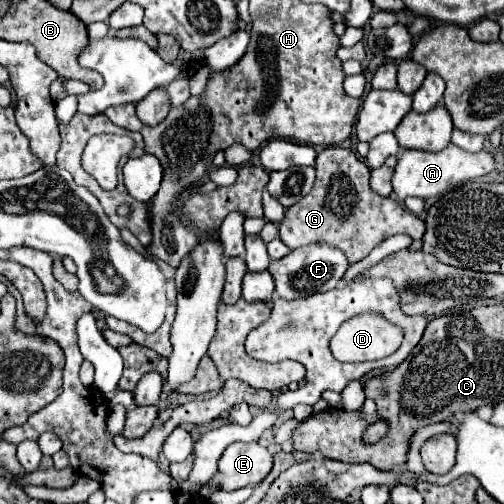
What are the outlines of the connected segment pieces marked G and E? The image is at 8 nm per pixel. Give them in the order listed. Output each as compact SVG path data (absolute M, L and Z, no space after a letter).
M327 146L327 148L323 148L317 154L317 160L315 160L315 172L317 172L317 178L315 178L313 190L303 200L299 200L297 204L293 204L285 212L285 218L279 224L279 236L281 236L281 240L291 250L321 240L321 242L333 244L339 250L343 250L349 256L349 262L353 264L353 262L363 260L377 244L381 244L389 236L409 234L413 240L423 238L423 234L425 234L425 222L421 218L417 218L415 214L411 214L409 210L405 210L399 202L395 202L391 198L381 198L381 196L373 194L371 188L369 188L369 168L351 150L341 148L341 146Z
M235 442L227 446L219 458L217 472L205 484L207 488L219 486L221 490L239 490L245 486L259 484L273 466L273 454L257 442L243 444Z

